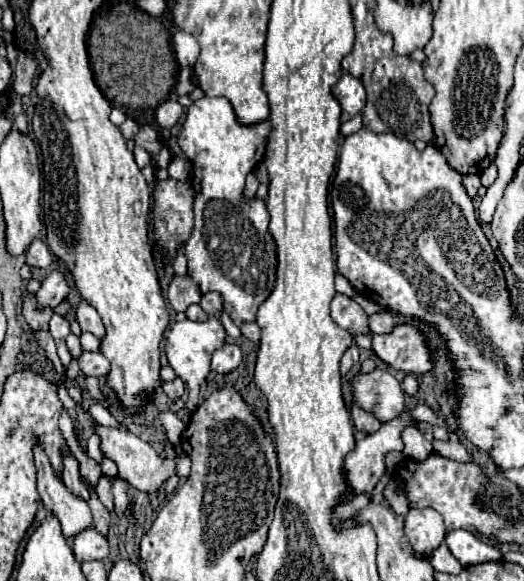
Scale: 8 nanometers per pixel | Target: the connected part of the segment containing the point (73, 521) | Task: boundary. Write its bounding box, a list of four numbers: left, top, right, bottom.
[34,447,94,539]

